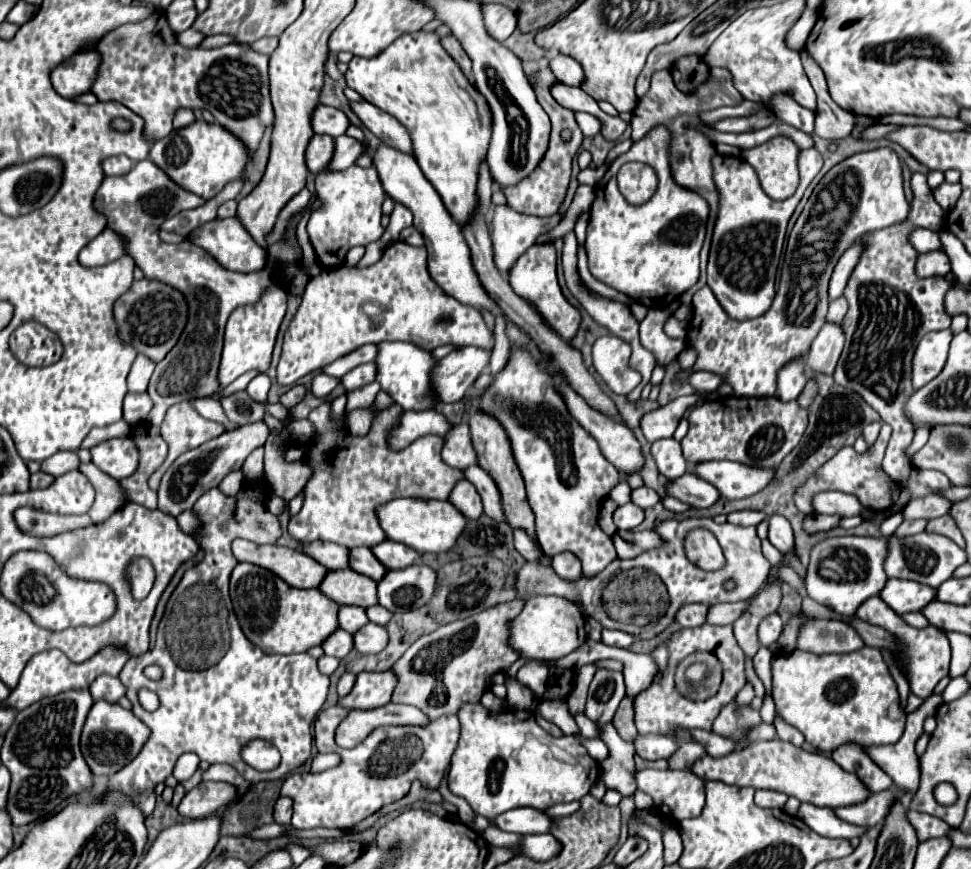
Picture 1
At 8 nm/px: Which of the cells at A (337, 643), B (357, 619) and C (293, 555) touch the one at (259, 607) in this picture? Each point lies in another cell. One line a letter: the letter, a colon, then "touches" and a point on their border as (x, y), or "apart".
A: touches (329, 635)
B: touches (336, 617)
C: touches (277, 575)

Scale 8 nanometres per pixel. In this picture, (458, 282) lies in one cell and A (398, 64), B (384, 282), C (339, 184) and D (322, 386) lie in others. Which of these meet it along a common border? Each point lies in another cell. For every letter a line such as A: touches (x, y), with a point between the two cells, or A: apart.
A: touches (436, 191)
B: touches (442, 288)
C: touches (379, 178)
D: apart

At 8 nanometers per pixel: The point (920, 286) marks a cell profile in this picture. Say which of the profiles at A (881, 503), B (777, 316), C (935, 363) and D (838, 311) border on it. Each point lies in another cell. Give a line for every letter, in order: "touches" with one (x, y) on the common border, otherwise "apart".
A: touches (884, 452)
B: touches (888, 226)
C: touches (915, 351)
D: touches (847, 309)

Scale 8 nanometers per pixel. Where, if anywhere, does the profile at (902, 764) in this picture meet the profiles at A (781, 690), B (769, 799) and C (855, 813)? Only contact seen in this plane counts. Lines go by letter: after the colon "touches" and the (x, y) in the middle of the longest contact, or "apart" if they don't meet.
A: touches (894, 742)
B: apart
C: touches (899, 789)

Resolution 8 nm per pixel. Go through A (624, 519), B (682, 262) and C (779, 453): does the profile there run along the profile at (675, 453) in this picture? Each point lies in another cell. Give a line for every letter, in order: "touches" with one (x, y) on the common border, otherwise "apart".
A: apart
B: apart
C: touches (683, 455)

